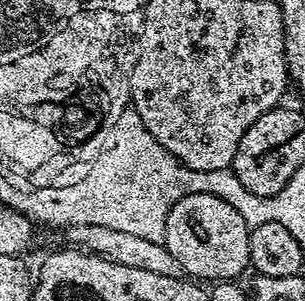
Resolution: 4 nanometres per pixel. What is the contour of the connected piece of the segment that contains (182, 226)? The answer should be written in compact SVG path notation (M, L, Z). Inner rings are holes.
M189 193L176 201L167 215L164 245L190 278L208 283L231 281L240 278L240 273L250 268L250 228L231 203L210 193Z

